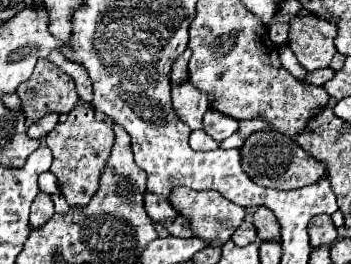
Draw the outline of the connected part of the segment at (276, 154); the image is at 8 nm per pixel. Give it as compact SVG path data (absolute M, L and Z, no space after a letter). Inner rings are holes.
M261 129L245 139L245 143L241 145L241 165L253 183L271 189L283 189L283 191L305 187L325 177L323 163L307 155L293 139L273 129Z

